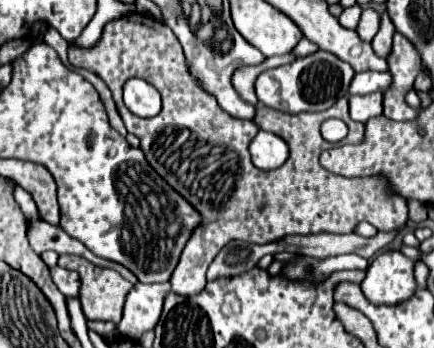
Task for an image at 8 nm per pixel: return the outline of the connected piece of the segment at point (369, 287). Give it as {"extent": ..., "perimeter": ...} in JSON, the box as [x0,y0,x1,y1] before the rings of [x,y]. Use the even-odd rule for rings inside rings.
{"extent":[361,250,417,304],"perimeter":[[[387,250],[375,256],[361,282],[361,290],[373,304],[399,304],[407,300],[417,290],[413,260],[401,250]]]}

